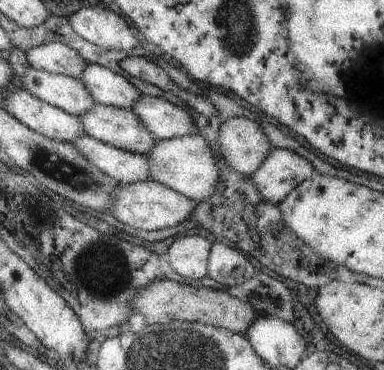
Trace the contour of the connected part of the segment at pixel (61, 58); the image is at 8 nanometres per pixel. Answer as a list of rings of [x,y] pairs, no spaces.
[[[46,43],[27,51],[27,61],[39,70],[82,79],[90,63],[73,47],[65,43]]]

